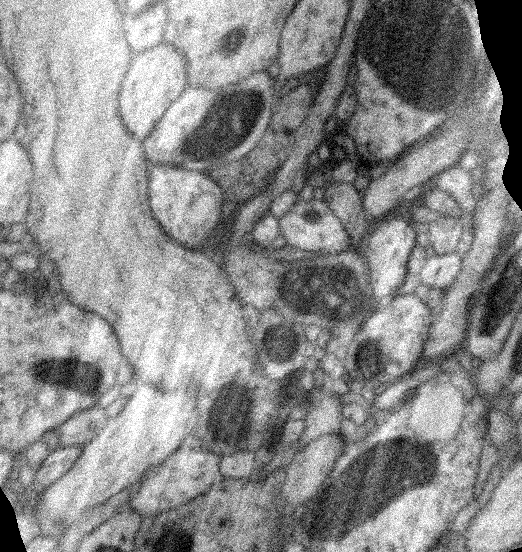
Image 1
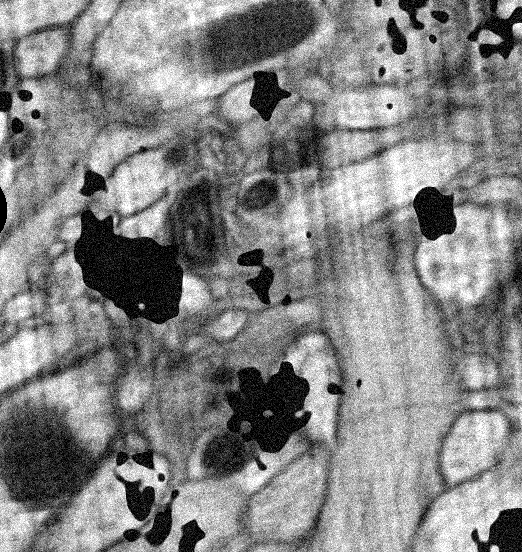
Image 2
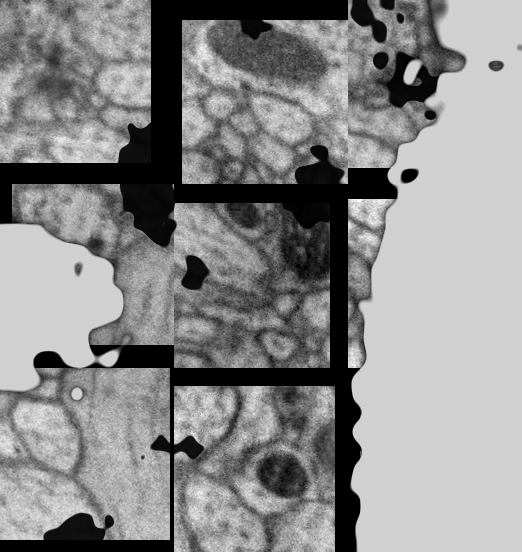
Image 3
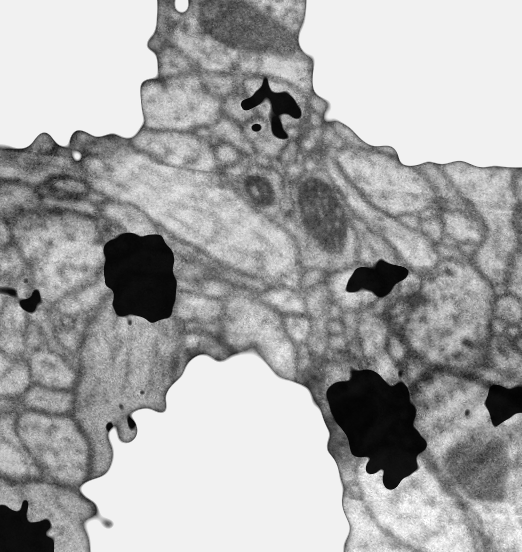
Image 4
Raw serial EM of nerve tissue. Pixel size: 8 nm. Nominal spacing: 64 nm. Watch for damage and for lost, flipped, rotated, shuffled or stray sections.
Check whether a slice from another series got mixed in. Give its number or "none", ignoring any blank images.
none

